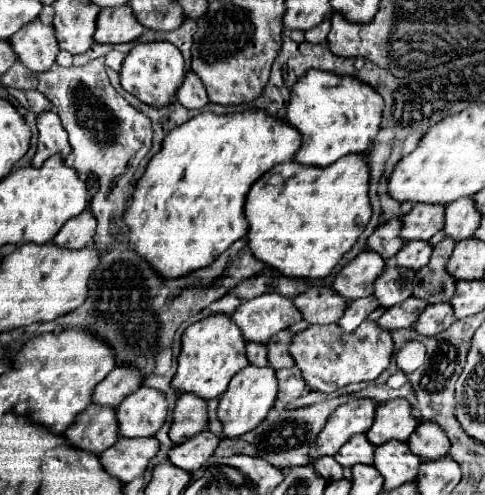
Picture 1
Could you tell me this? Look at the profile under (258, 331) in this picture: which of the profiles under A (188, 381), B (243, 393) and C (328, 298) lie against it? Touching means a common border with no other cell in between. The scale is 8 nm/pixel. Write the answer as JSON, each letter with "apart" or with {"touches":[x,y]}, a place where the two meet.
{"A":{"touches":[238,327]},"B":"apart","C":{"touches":[297,308]}}

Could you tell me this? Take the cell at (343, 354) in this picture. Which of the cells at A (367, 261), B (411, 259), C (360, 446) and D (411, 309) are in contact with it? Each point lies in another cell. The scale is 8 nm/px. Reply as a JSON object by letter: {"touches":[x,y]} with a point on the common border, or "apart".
{"A":"apart","B":"apart","C":"apart","D":{"touches":[383,328]}}

